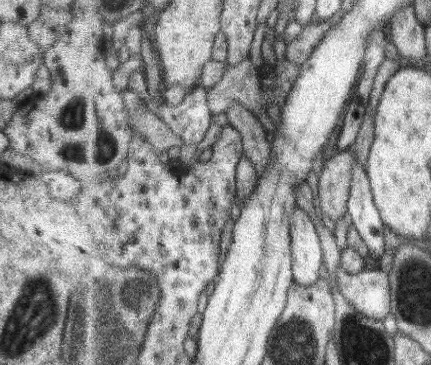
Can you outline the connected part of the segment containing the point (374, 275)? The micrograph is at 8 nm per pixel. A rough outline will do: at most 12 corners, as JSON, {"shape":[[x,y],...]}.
{"shape":[[351,273],[339,286],[359,310],[380,320],[393,314],[392,273]]}

